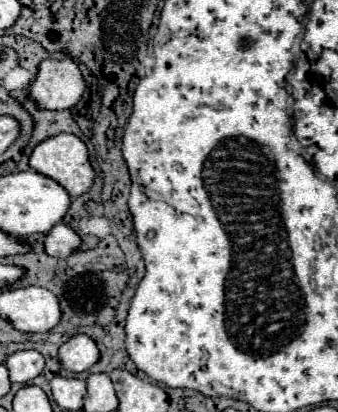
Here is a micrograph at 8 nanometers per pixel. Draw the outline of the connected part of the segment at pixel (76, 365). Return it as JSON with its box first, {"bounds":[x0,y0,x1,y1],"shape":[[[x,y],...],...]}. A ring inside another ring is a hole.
{"bounds":[58,333,100,373],"shape":[[[78,333],[60,347],[58,357],[60,357],[60,363],[64,369],[80,373],[80,371],[90,369],[100,359],[100,351],[98,351],[94,339],[90,339],[84,333]]]}

